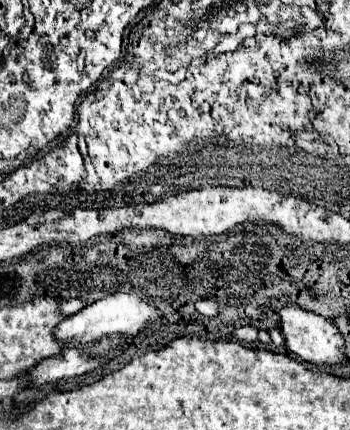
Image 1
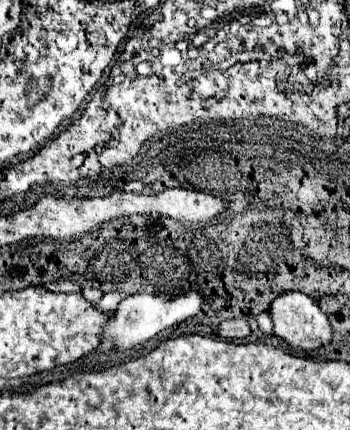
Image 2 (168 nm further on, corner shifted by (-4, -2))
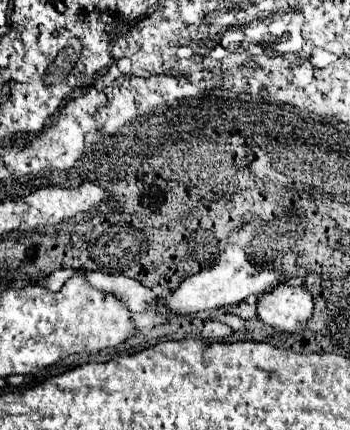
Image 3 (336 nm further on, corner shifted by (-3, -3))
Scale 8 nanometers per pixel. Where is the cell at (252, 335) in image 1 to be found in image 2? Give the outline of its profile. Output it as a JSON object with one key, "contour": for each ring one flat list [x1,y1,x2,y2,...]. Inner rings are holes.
{"contour":[[224,320,218,328,218,334,224,340,242,340,250,336,250,326,244,320]]}

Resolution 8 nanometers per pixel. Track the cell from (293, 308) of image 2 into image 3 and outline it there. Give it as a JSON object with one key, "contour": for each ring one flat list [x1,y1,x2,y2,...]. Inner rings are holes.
{"contour":[[277,285,273,291,263,293,257,301,257,315,263,323,283,331,299,333,305,329,313,311,313,299,307,287]]}

